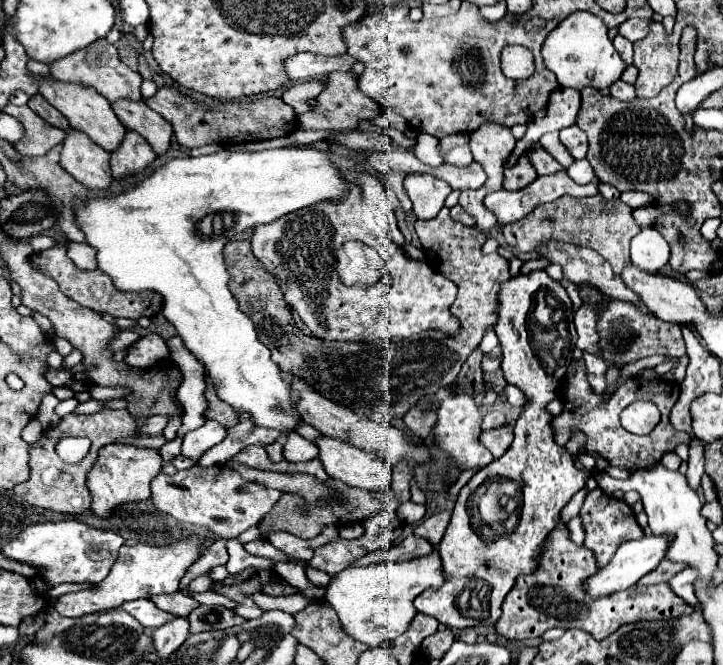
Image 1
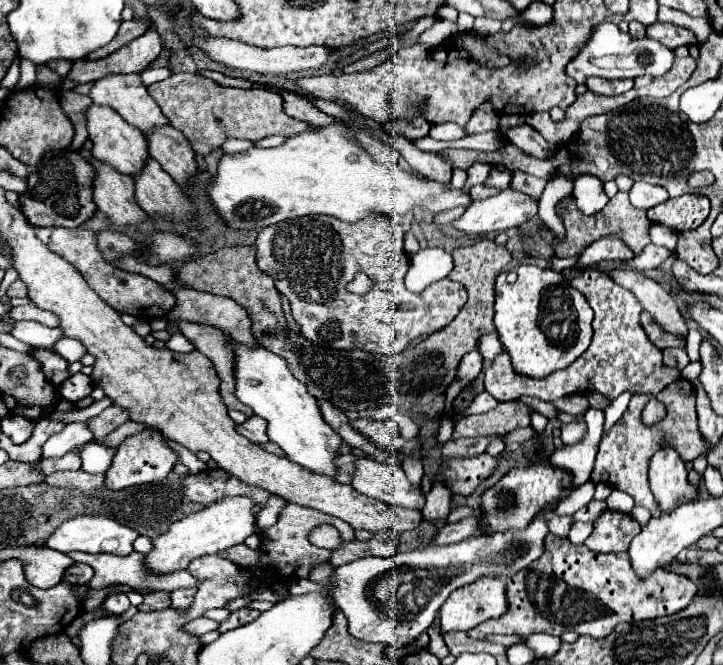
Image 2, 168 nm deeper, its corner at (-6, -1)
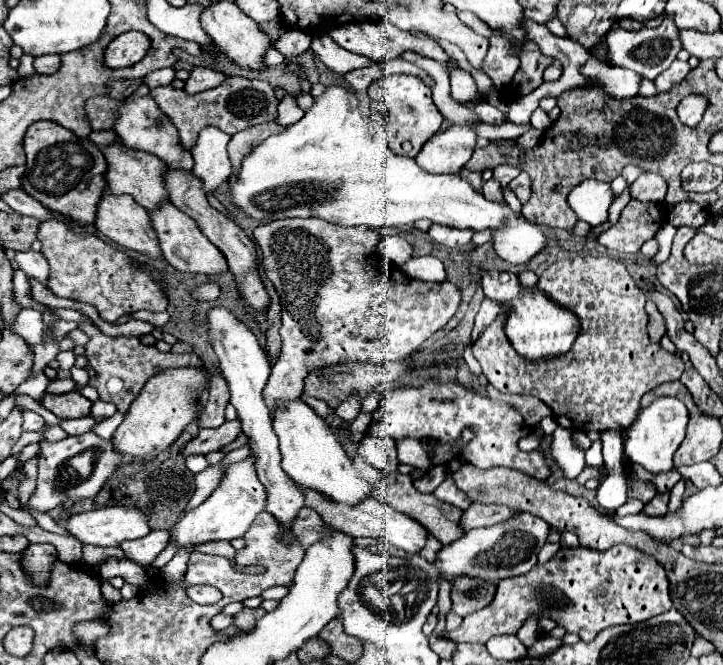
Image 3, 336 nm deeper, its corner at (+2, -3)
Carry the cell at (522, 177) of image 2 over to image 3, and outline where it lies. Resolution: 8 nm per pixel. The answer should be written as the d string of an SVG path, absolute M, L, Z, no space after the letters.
M521 172L509 186L517 194L521 204L525 204L529 200L529 196L531 196L531 180L529 180L529 176L525 172Z

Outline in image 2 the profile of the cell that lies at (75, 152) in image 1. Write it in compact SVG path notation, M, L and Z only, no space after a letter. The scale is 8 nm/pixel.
M93 156L87 158L95 168L93 200L101 212L105 212L115 224L139 224L147 214L133 198L133 178L119 174L107 162Z

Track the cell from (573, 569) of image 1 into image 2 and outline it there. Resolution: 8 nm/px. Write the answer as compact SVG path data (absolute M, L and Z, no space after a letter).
M549 532L549 538L545 538L545 554L541 554L533 566L519 570L507 580L507 614L475 626L469 630L469 636L529 636L533 632L561 636L571 630L593 638L605 638L619 622L675 614L689 606L695 594L697 586L681 574L655 570L651 576L639 578L633 572L627 554L597 554L585 544L573 544L569 538L559 538Z

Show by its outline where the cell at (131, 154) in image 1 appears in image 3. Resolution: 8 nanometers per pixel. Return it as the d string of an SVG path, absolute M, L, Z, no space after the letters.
M171 202L163 204L159 210L151 212L151 220L153 220L153 228L159 236L163 256L173 268L177 268L181 272L195 272L195 274L223 274L229 270L223 252L209 242L209 238L197 228L197 222L193 218L183 214Z

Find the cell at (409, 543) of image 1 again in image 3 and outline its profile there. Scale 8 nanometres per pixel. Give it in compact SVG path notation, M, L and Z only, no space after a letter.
M471 502L471 506L465 510L463 518L461 518L461 526L465 530L471 528L479 528L479 526L493 526L499 522L509 520L511 516L515 516L519 510L513 510L509 506L499 506L499 504L477 504Z

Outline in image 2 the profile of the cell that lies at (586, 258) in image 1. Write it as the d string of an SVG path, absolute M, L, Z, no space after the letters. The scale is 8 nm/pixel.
M613 268L607 274L613 278L613 282L625 286L631 294L635 294L637 302L641 302L641 308L649 312L663 330L671 334L687 336L685 318L677 310L675 300L655 280L645 278L641 272L623 270L623 268Z

